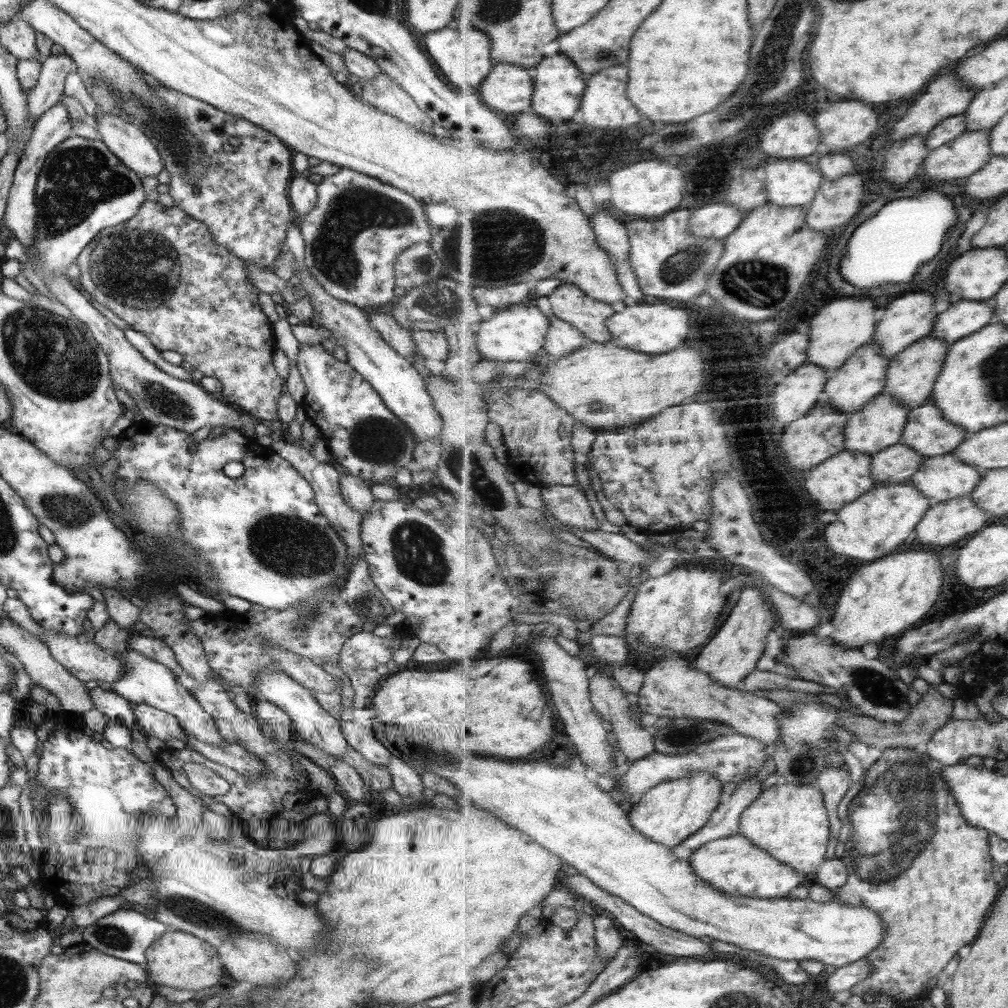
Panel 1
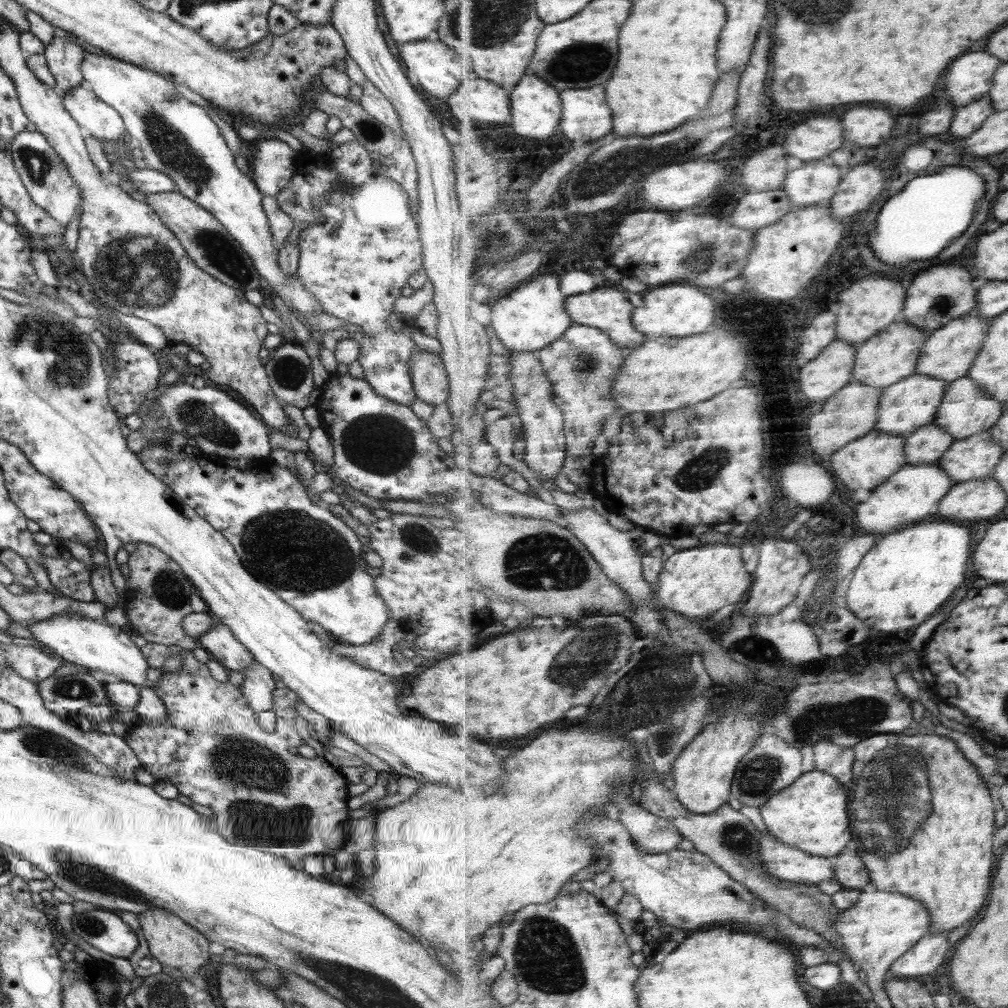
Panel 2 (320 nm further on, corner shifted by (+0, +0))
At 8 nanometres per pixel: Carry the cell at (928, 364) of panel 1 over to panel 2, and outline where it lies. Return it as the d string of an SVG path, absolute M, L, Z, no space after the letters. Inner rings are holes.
M975 313L952 320L950 324L932 332L928 336L927 346L924 346L924 351L920 355L918 373L938 377L949 384L968 377L982 351L990 329L992 329L992 320L982 318L980 314Z

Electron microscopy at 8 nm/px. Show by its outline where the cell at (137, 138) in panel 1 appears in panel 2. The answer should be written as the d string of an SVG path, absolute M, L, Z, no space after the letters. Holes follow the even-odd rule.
M80 84L62 95L64 108L82 131L100 141L122 141L126 126L114 107L100 100L86 84Z

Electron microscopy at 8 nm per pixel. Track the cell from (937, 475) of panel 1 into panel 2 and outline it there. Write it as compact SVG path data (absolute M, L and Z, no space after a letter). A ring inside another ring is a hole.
M984 431L967 439L956 440L951 450L938 461L954 482L994 477L1006 450L992 432Z

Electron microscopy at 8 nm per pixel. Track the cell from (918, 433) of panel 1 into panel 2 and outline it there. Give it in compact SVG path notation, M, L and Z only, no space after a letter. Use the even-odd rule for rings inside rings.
M964 377L949 384L948 393L946 393L943 406L940 407L936 423L952 433L956 440L967 439L992 430L1007 410L1002 401L988 396L978 384L979 382L972 377Z

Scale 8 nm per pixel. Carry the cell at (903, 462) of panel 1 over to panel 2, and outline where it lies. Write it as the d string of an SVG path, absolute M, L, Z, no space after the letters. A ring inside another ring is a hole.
M938 423L929 424L907 439L907 459L912 464L936 463L955 441L955 436Z

